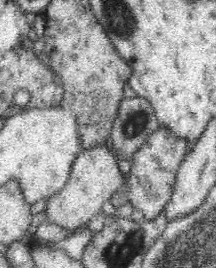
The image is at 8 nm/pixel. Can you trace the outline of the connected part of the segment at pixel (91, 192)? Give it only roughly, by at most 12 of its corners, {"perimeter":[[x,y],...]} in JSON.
{"perimeter":[[109,142],[80,151],[47,219],[84,228],[127,178]]}

